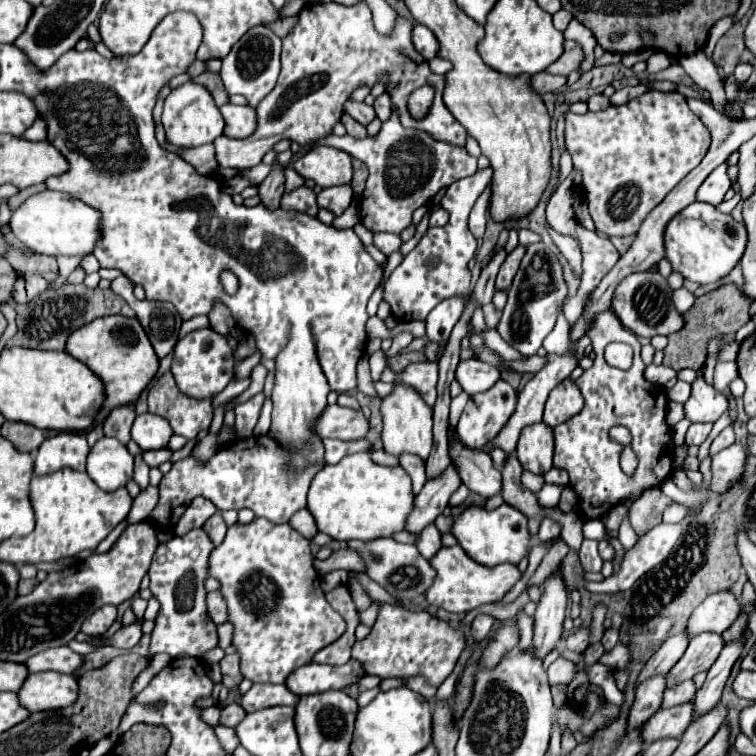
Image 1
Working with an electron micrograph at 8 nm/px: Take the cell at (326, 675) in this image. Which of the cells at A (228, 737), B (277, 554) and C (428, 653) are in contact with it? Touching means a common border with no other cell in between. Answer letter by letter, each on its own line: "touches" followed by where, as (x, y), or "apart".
A: apart
B: touches (296, 668)
C: touches (360, 662)

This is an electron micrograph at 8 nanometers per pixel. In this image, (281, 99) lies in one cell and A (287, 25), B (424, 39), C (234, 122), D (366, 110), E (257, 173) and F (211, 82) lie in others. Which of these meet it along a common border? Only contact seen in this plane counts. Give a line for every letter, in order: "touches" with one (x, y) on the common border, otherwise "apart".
A: touches (293, 27)
B: touches (414, 46)
C: touches (254, 129)
D: touches (344, 103)
E: touches (251, 167)
F: apart

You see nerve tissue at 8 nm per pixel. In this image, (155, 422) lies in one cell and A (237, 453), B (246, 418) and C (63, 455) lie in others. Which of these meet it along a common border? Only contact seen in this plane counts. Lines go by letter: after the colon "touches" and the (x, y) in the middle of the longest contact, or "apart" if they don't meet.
A: apart
B: apart
C: apart

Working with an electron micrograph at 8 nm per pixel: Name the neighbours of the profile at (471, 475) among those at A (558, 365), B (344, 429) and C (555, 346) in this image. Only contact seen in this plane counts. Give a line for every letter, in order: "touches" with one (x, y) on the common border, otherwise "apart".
A: touches (483, 452)
B: apart
C: apart

